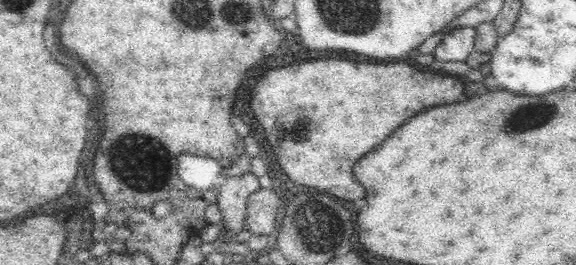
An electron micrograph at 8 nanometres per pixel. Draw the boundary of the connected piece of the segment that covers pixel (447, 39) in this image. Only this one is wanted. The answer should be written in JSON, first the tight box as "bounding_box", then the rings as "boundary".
{"bounding_box":[434,26,476,63],"boundary":[[[466,26],[444,33],[440,44],[434,49],[436,63],[464,61],[473,51],[475,36],[476,28]]]}

